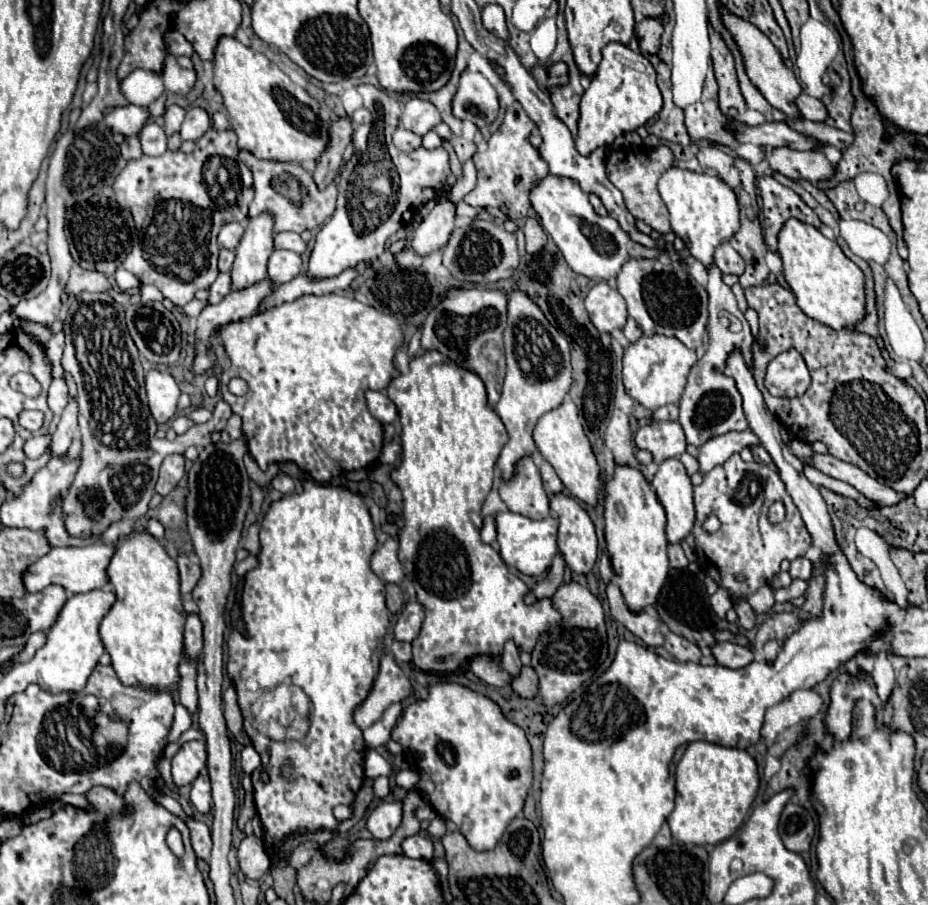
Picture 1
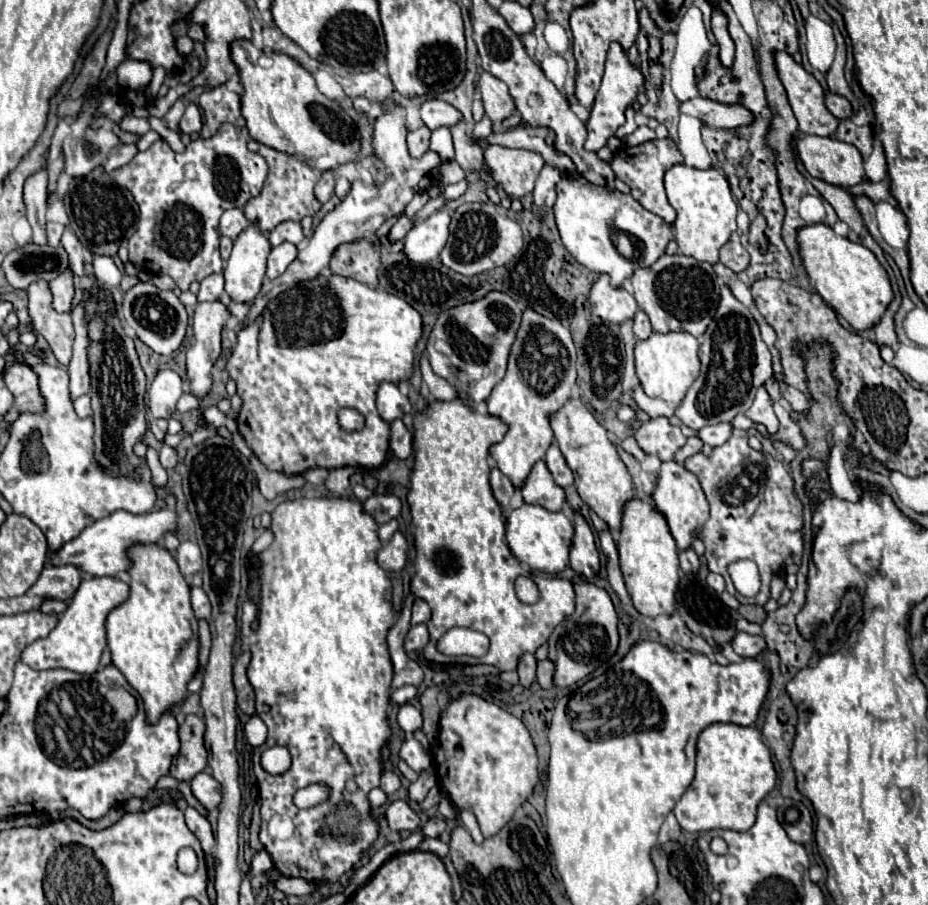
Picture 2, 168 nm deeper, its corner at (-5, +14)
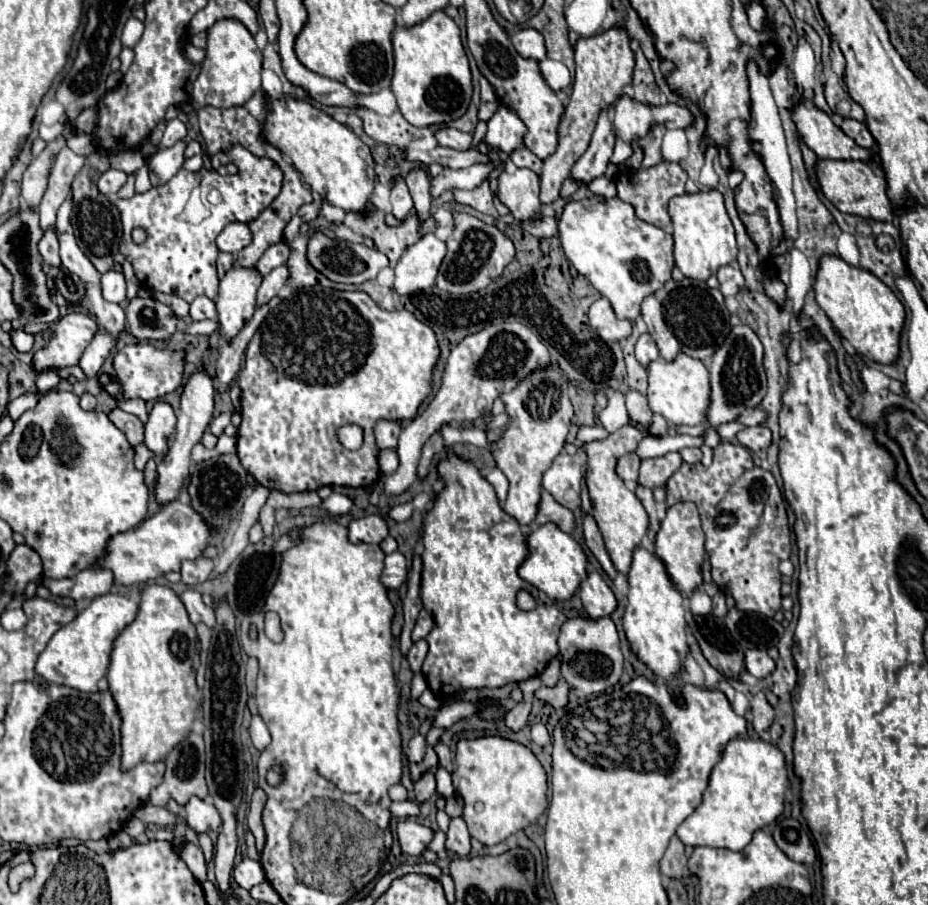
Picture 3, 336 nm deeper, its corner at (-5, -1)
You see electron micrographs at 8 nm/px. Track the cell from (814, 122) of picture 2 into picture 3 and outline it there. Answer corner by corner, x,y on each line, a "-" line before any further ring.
803,101
795,105
793,121
801,139
807,143
823,159
835,161
865,161
873,163
873,155
869,149
859,147
851,137
847,137
827,113
817,107
807,107

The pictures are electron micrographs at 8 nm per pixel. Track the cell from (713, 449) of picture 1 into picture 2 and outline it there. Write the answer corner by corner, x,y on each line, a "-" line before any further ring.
721,422
721,424
713,424
709,428
701,428
699,438
709,446
721,446
731,438
731,432
733,432
733,424

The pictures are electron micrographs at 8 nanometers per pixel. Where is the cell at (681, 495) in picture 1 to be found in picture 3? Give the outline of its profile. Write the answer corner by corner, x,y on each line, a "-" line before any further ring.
677,503
667,509
667,517
661,523
655,541
655,555
665,563
665,569
673,581
673,585
683,593
691,595
695,589
703,585
701,565
705,561
705,535
701,529
701,519
697,515
697,507
693,503

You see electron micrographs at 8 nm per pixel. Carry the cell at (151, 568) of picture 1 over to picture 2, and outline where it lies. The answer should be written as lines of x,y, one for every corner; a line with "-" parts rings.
133,544
129,556
129,598
107,616
107,644
113,664
141,694
149,722
185,700
187,682
197,672
197,626
191,608
191,590
179,572
177,560
161,544

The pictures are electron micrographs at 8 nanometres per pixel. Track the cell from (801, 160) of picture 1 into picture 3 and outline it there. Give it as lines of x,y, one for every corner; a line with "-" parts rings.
821,159
817,163
817,175
825,197
841,211
849,215
859,215
873,221
893,221
895,209
887,197
887,183
881,177
875,177
871,167
863,161
831,161

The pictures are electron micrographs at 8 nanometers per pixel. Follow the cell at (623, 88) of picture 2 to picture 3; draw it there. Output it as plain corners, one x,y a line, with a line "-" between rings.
603,111
599,115
589,149
575,161
569,177
583,185
589,185
593,179
605,175
609,159
613,155
613,145
615,145
615,135
611,131
611,121
607,111

